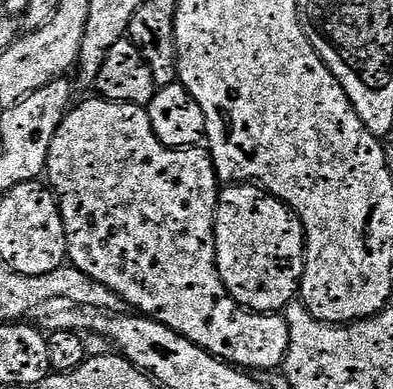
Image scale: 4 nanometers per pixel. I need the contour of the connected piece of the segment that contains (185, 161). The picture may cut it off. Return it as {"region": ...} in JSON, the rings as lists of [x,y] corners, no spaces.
{"region":[[[95,99],[96,101],[84,101],[80,106],[69,108],[68,114],[62,119],[62,123],[58,127],[58,131],[54,135],[54,143],[50,143],[50,155],[48,156],[48,167],[46,170],[46,181],[53,193],[56,195],[57,201],[60,203],[60,214],[64,220],[64,230],[68,236],[68,255],[67,260],[72,261],[72,265],[80,273],[85,273],[92,281],[97,281],[100,285],[105,285],[112,293],[117,293],[122,300],[128,305],[133,305],[137,314],[150,317],[153,321],[164,325],[168,329],[173,329],[176,333],[181,333],[184,337],[189,337],[187,340],[191,344],[202,347],[206,352],[214,354],[220,358],[221,361],[227,361],[228,364],[237,366],[245,371],[256,371],[252,369],[276,369],[279,370],[284,364],[284,357],[288,354],[288,344],[290,343],[290,331],[288,330],[288,323],[283,316],[275,313],[252,313],[249,309],[244,309],[238,302],[236,302],[230,295],[230,291],[226,291],[226,287],[222,283],[222,279],[218,275],[218,267],[216,266],[216,203],[220,200],[220,189],[216,180],[216,168],[212,162],[212,155],[204,147],[193,147],[191,149],[171,149],[166,147],[158,139],[158,135],[154,135],[154,127],[150,123],[150,115],[147,108],[142,105],[127,105],[126,103],[118,103],[117,101],[105,101],[103,99]]]}

